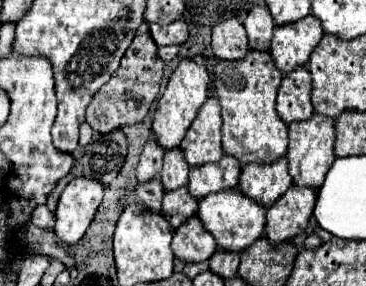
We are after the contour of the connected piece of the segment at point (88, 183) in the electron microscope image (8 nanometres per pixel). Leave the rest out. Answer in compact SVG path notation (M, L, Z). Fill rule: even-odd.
M72 178L62 190L56 208L56 238L62 244L76 244L88 230L100 202L104 186L92 178Z

